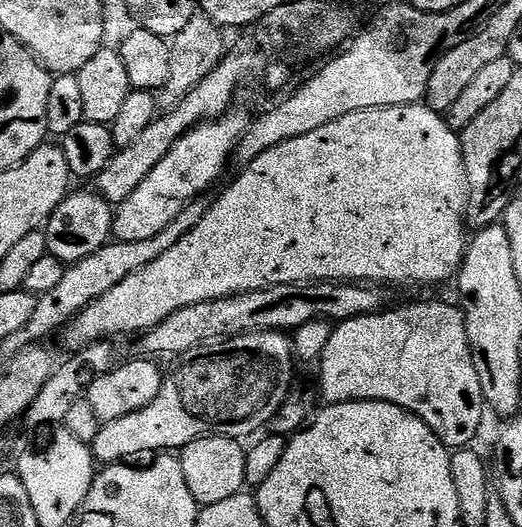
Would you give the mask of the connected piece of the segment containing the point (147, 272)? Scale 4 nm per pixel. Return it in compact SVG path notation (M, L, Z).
M412 103L408 107L381 107L380 109L368 109L367 111L353 111L344 117L340 117L336 121L332 121L328 125L324 125L320 129L312 129L312 133L304 133L304 137L296 137L288 141L276 145L272 149L268 149L264 153L260 153L260 157L256 157L251 163L245 164L241 168L242 172L238 175L238 180L219 197L213 204L207 206L204 217L194 226L184 237L180 237L180 241L176 241L176 245L172 245L172 249L168 249L168 253L164 253L160 257L156 257L156 261L152 261L152 265L144 265L144 269L140 269L136 273L132 273L132 277L124 277L124 281L120 281L120 285L116 285L116 289L112 289L108 293L104 293L104 297L96 297L96 301L92 301L92 305L88 305L75 317L72 322L67 323L60 332L60 340L67 347L67 352L77 353L84 351L93 346L94 343L104 343L107 341L117 340L117 335L134 335L141 336L143 333L150 331L156 325L160 325L164 321L168 321L168 317L172 317L172 313L180 313L180 309L188 309L190 305L200 305L204 301L216 301L217 299L230 299L234 295L247 295L248 293L256 293L257 291L267 291L273 287L301 287L303 285L313 285L316 283L353 283L355 285L382 285L378 283L387 283L390 287L430 287L433 283L446 283L457 276L458 271L462 268L462 258L466 256L466 244L468 242L468 231L466 235L466 227L462 224L462 214L466 211L466 191L468 192L468 180L466 177L466 166L462 157L462 140L459 132L451 127L449 122L439 112L433 111L430 107L422 103Z

